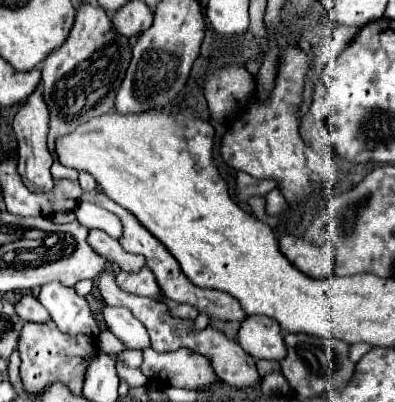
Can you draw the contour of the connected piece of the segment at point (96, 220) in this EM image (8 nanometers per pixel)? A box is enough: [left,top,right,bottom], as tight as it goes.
[75,203,123,239]

